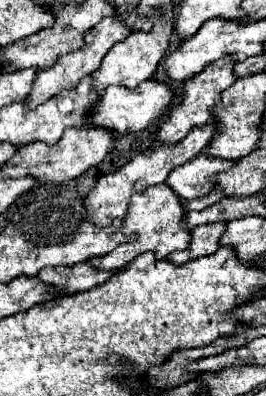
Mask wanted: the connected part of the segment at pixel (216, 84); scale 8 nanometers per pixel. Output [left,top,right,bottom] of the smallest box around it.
[157,56,235,144]

